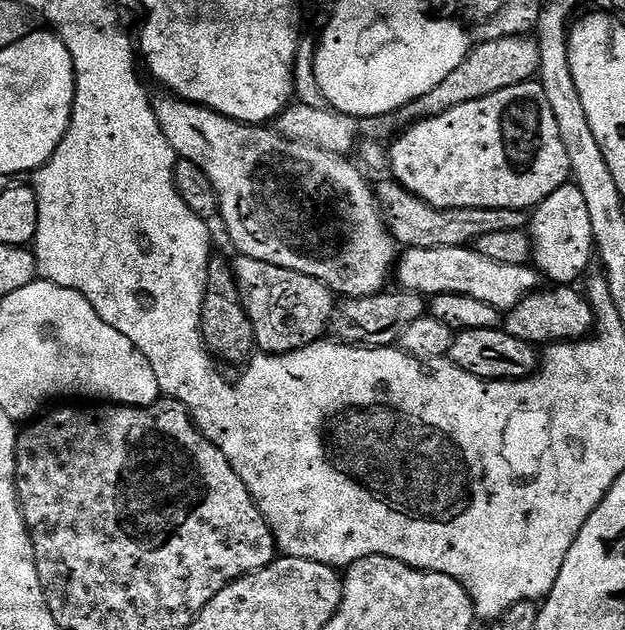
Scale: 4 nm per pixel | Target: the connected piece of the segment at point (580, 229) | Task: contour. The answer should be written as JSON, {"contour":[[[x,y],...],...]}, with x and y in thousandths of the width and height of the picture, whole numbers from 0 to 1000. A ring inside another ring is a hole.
{"contour":[[[912,287],[907,290],[902,290],[901,295],[898,295],[894,300],[888,300],[888,306],[882,306],[882,313],[875,313],[867,319],[861,329],[851,330],[850,335],[850,346],[846,351],[846,359],[843,362],[843,371],[846,375],[846,389],[850,394],[850,417],[854,425],[867,438],[872,437],[875,441],[880,443],[880,451],[885,452],[917,452],[922,451],[925,446],[923,441],[928,440],[930,435],[934,433],[936,429],[942,424],[942,416],[950,416],[952,411],[952,394],[949,390],[949,365],[946,363],[946,338],[939,338],[939,317],[934,316],[933,306],[923,298],[923,292]]]}

